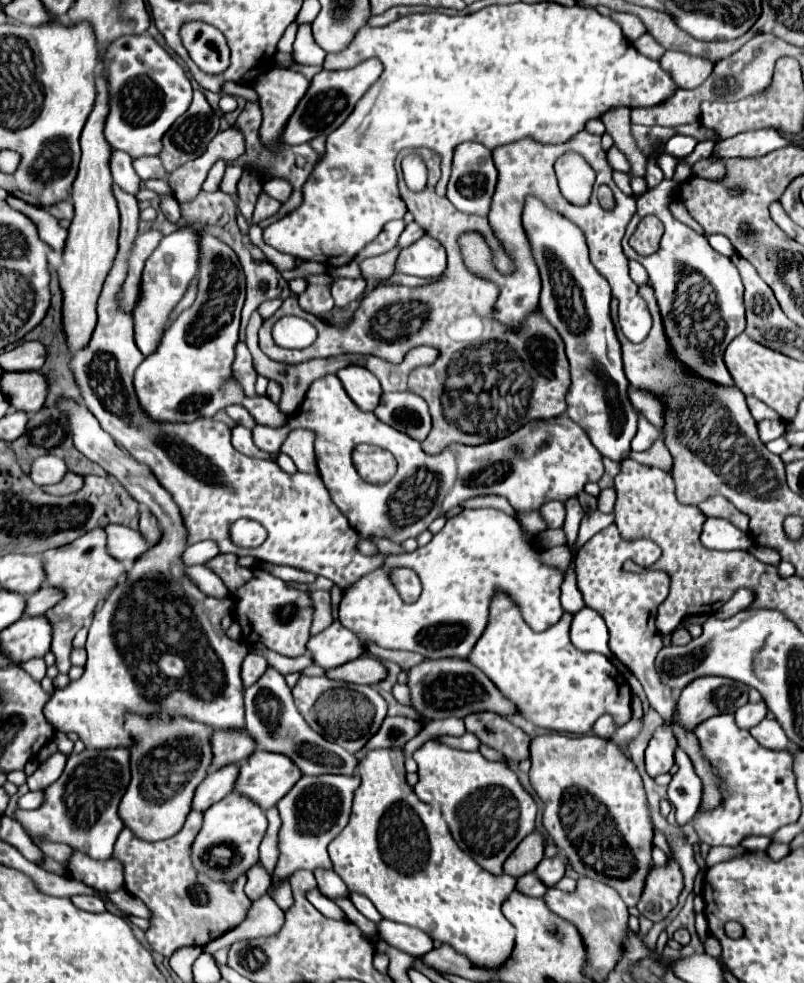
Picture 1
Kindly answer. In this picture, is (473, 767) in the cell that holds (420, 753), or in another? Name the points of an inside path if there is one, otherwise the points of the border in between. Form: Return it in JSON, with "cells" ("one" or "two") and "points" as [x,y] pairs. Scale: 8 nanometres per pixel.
{"cells":"one","points":[[444,768]]}

